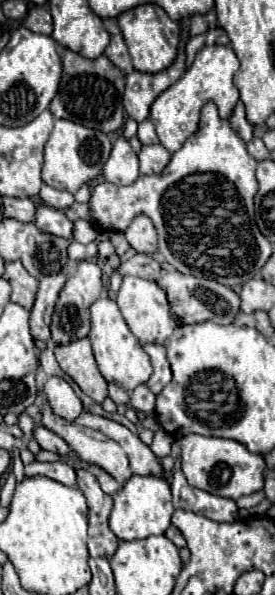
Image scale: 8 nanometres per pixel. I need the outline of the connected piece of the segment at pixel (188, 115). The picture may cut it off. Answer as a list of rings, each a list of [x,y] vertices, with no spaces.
[[[225,45],[203,47],[197,53],[189,71],[155,99],[155,103],[151,105],[149,119],[155,125],[157,137],[167,151],[175,153],[175,149],[181,149],[183,141],[191,133],[195,133],[197,123],[199,123],[199,111],[205,103],[213,101],[219,109],[219,115],[223,119],[229,117],[235,103],[239,101],[239,93],[233,87],[233,75],[237,73],[237,69],[239,69],[239,59],[235,57],[235,51],[231,47],[225,47]]]

